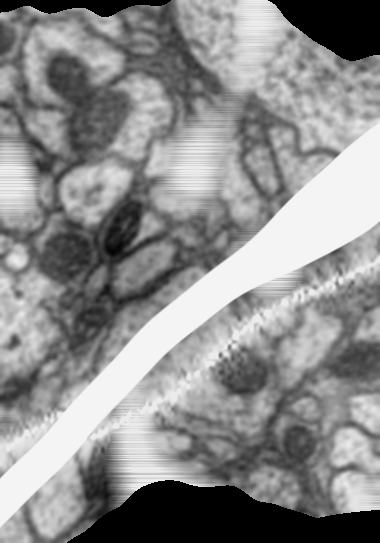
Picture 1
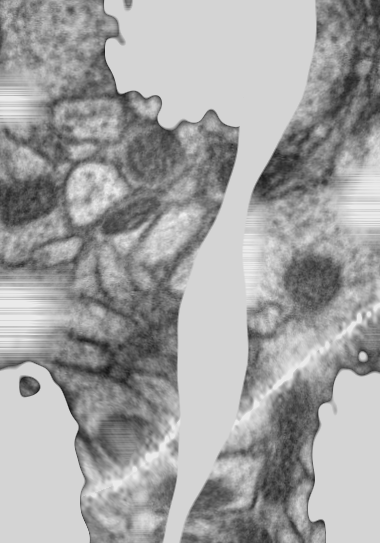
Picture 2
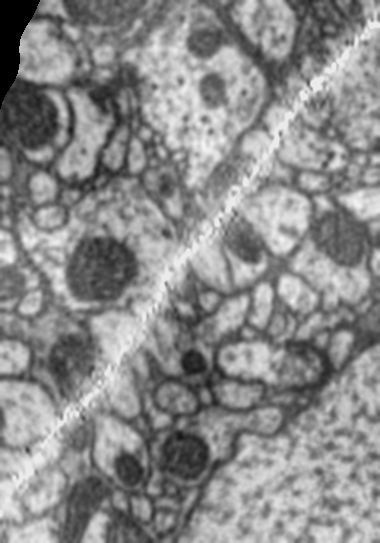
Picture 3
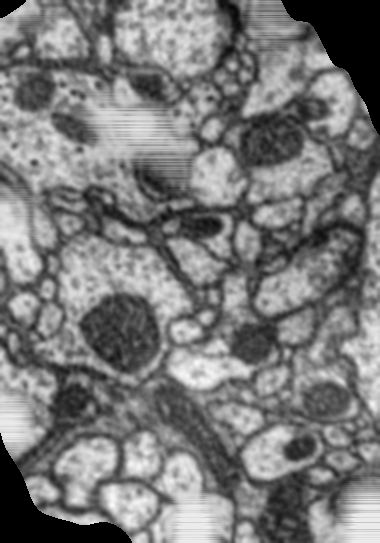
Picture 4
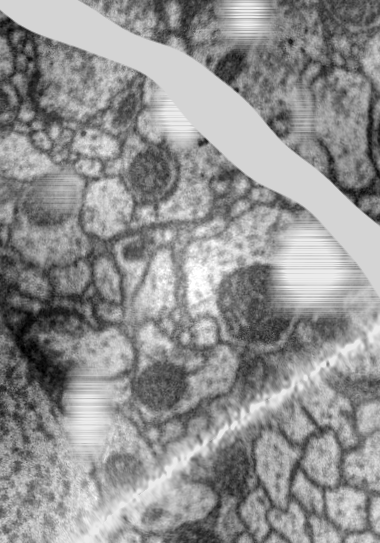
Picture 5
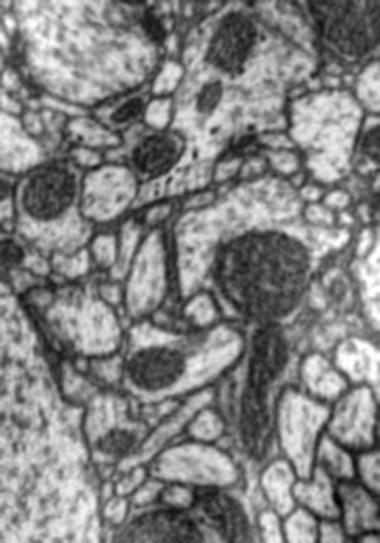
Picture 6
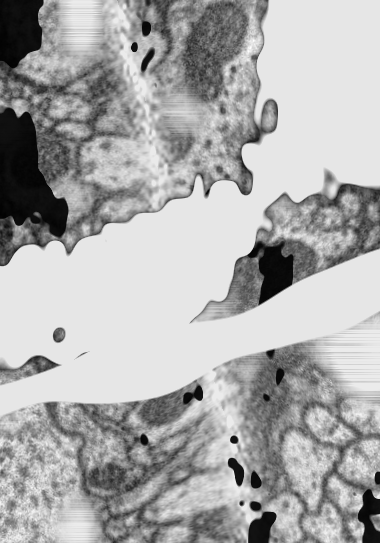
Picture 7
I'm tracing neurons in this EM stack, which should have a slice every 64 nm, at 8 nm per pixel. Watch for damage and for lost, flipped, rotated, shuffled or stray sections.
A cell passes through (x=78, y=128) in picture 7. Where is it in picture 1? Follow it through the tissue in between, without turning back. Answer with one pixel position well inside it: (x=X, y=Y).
(x=46, y=188)

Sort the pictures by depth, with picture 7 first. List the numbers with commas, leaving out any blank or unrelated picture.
7, 6, 5, 4, 3, 2, 1

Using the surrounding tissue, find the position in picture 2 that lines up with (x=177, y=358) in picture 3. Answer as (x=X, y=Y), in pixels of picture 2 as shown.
(x=163, y=353)

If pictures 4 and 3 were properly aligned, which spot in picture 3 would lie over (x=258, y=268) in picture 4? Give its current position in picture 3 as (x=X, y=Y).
(x=255, y=326)

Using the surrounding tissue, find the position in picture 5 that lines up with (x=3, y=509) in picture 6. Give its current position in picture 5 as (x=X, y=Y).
(x=6, y=497)

